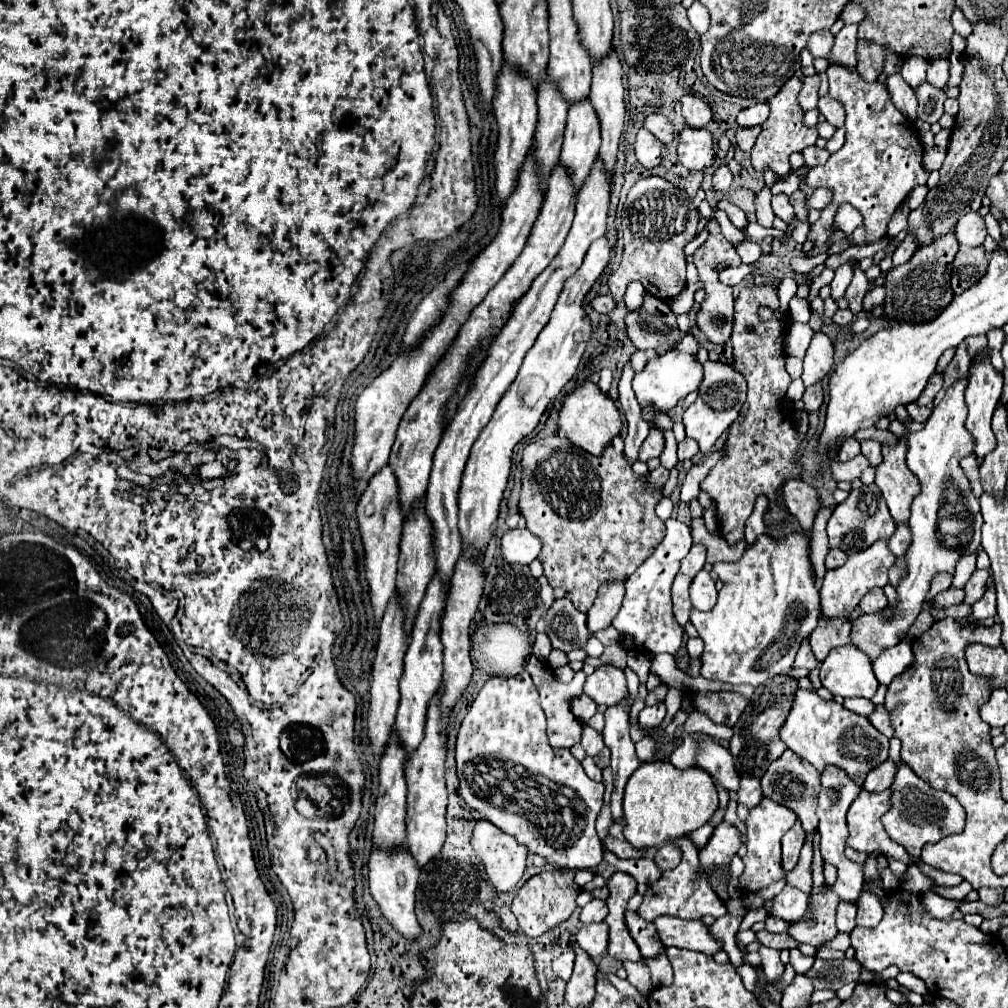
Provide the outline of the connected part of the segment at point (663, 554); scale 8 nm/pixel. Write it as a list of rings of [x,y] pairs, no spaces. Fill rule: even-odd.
[[[669,518],[665,522],[667,534],[663,542],[655,548],[655,552],[627,578],[625,582],[625,598],[621,604],[619,614],[613,620],[613,626],[623,632],[631,634],[635,640],[635,646],[645,652],[661,654],[669,652],[675,654],[681,644],[683,644],[683,628],[675,622],[673,612],[671,612],[671,582],[679,570],[679,562],[687,556],[693,538],[691,538],[691,528],[675,518]]]

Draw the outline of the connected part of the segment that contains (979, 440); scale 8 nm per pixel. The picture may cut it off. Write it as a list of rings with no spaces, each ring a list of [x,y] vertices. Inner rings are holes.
[[[989,358],[971,362],[969,382],[965,390],[965,404],[969,408],[967,430],[975,438],[975,454],[985,456],[995,448],[995,434],[991,430],[991,418],[1003,392],[1003,374],[993,368]]]

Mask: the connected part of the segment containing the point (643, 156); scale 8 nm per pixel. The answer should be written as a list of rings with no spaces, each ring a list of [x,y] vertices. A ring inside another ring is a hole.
[[[639,130],[635,138],[635,156],[645,168],[655,168],[661,162],[661,142],[647,130]]]

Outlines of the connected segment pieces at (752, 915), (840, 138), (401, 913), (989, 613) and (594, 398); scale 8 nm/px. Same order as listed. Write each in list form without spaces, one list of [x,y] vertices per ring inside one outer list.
[[[764,908],[751,909],[743,918],[739,927],[739,931],[750,929],[753,926],[753,924],[755,924],[755,922],[765,921],[767,917],[767,912]]]
[[[837,128],[835,134],[827,140],[827,150],[833,154],[833,152],[837,152],[843,146],[843,142],[845,142],[845,130],[843,128]]]
[[[403,846],[397,854],[381,854],[373,852],[369,858],[369,890],[375,902],[379,904],[387,922],[407,940],[419,940],[423,936],[423,928],[415,916],[415,890],[419,880],[419,868],[413,856]]]
[[[989,588],[979,602],[973,604],[969,618],[971,620],[983,620],[983,618],[993,618],[997,614],[995,610],[995,588]]]
[[[583,382],[579,388],[575,388],[561,406],[559,412],[559,436],[569,438],[579,448],[587,450],[589,454],[601,454],[603,448],[619,434],[621,430],[621,414],[615,406],[615,402],[601,392],[601,388],[593,382]]]

